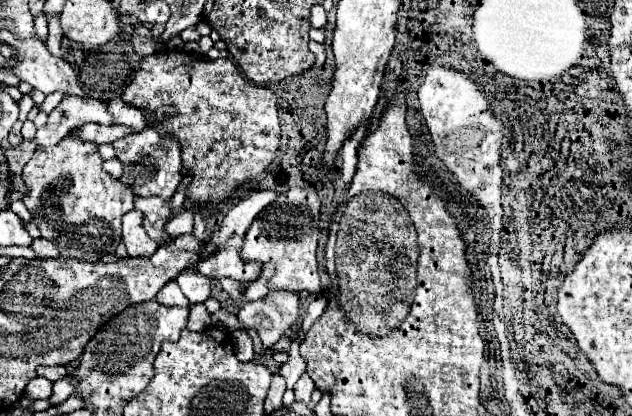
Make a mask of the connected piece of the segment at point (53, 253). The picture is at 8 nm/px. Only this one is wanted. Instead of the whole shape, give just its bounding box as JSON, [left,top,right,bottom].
[32,239,60,259]

